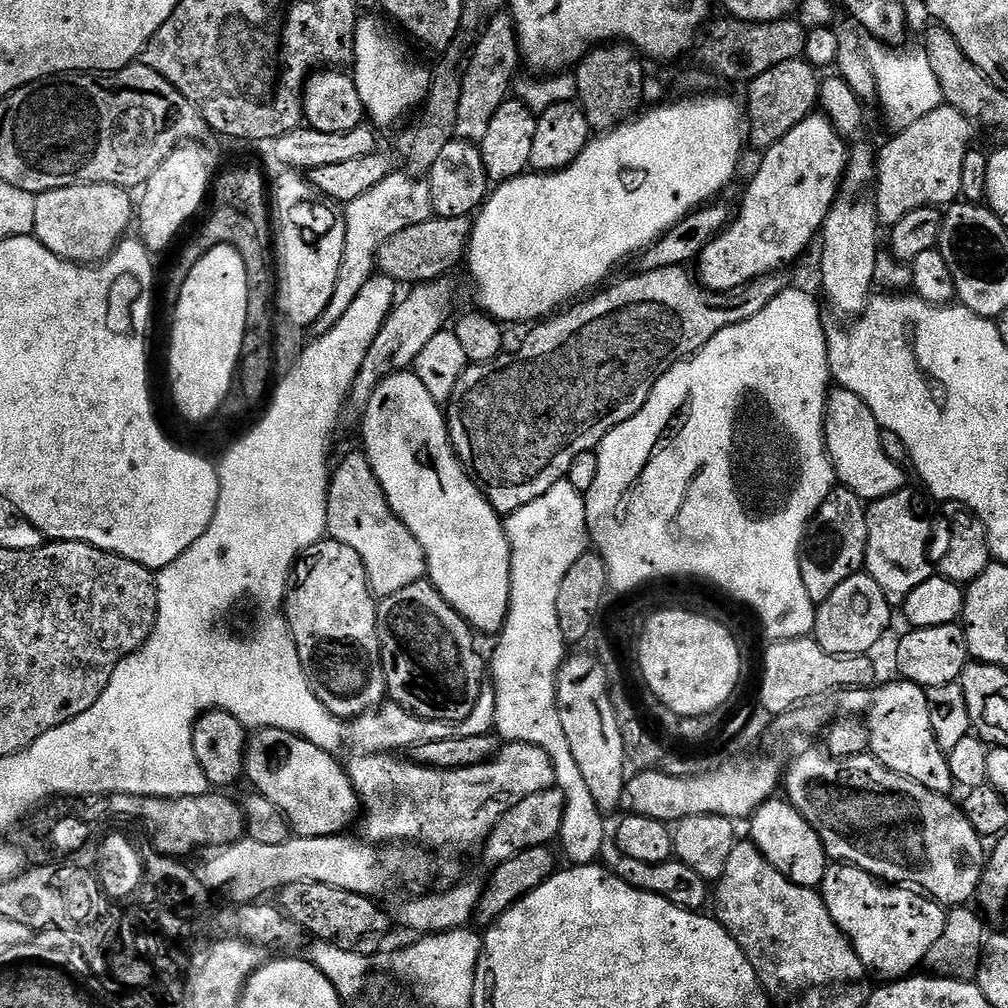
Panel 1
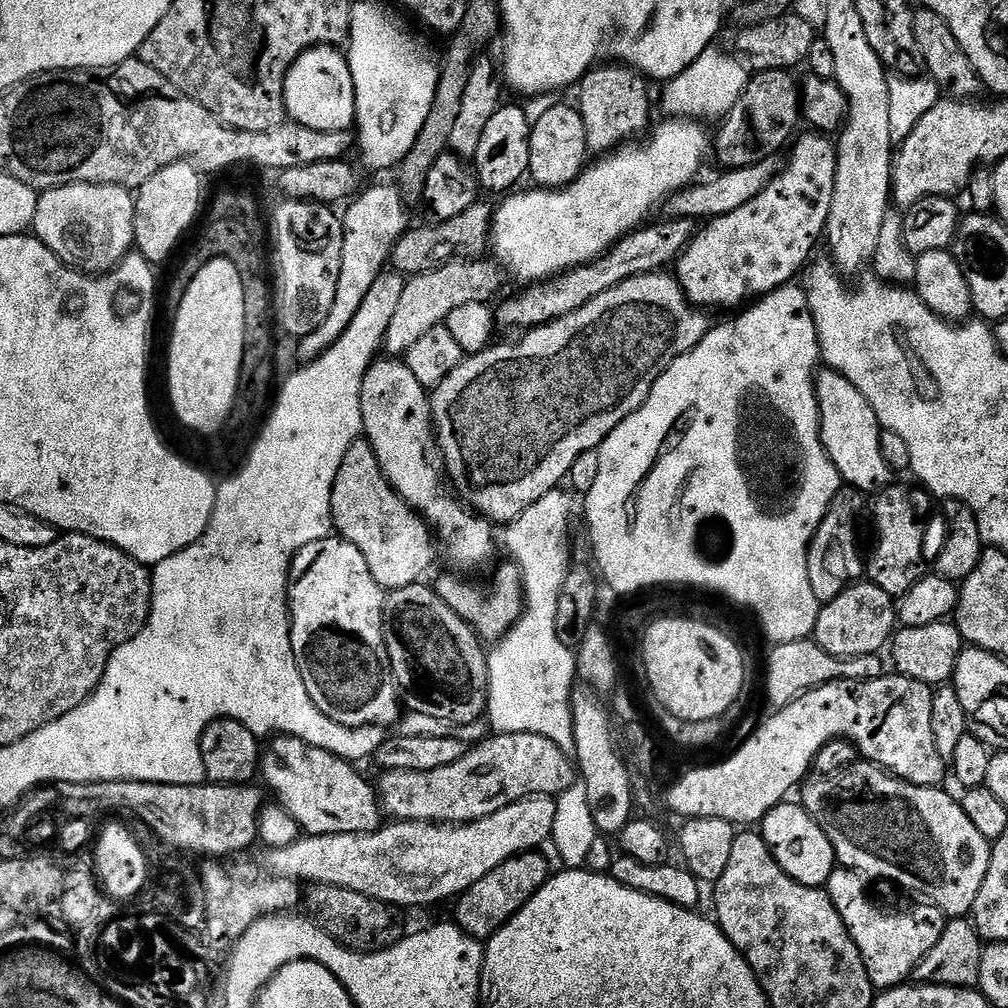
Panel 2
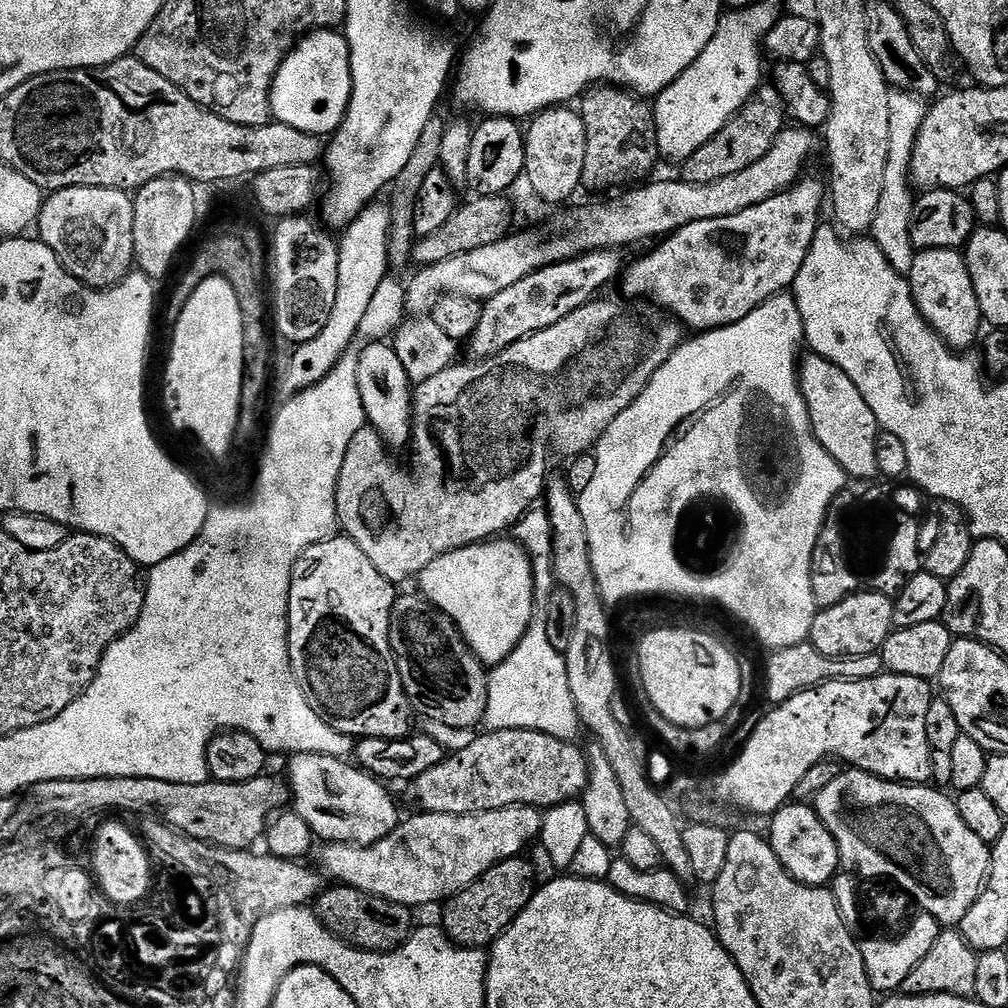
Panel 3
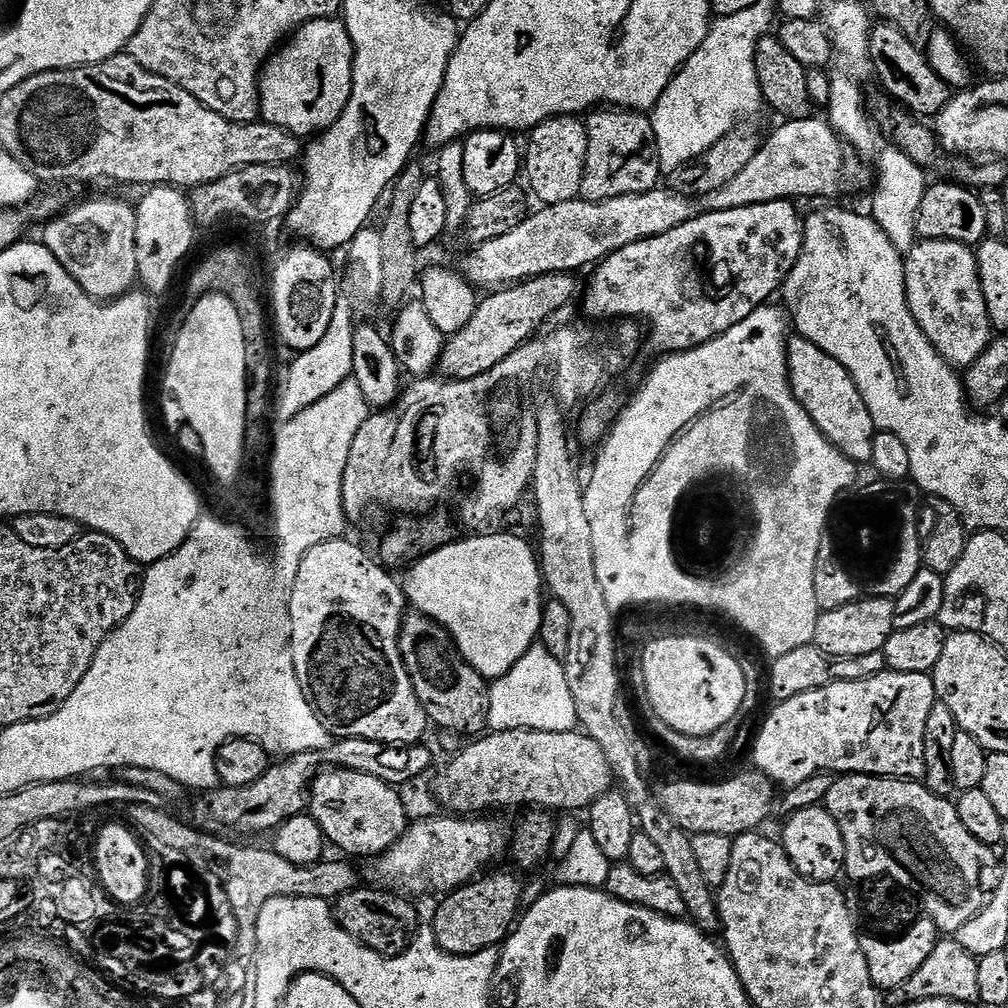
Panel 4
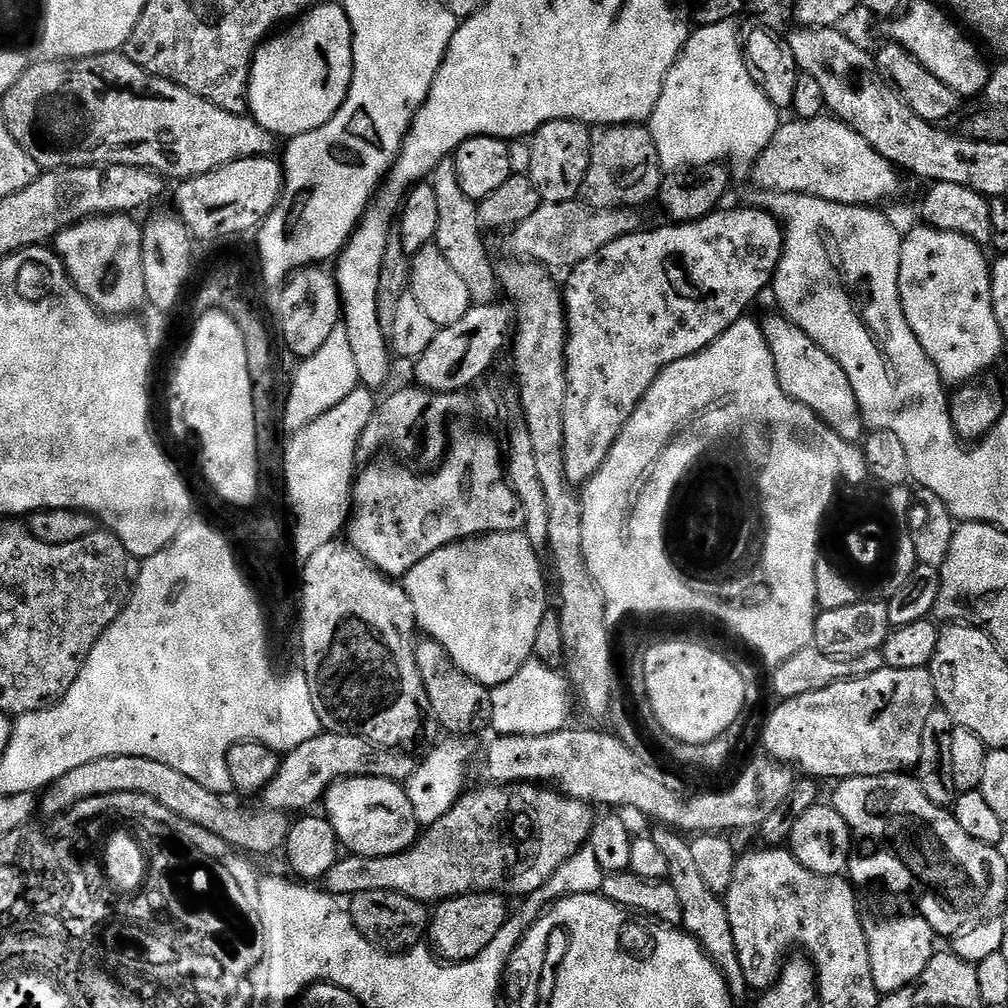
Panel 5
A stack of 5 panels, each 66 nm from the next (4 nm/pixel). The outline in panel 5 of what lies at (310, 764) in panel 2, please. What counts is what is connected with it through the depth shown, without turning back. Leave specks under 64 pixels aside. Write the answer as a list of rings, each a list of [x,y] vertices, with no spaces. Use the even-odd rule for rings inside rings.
[[[346,778],[329,786],[322,801],[322,812],[330,822],[337,841],[344,844],[349,853],[354,856],[397,856],[406,852],[418,839],[422,825],[414,818],[414,806],[410,806],[408,790],[404,784],[395,784],[386,778]]]

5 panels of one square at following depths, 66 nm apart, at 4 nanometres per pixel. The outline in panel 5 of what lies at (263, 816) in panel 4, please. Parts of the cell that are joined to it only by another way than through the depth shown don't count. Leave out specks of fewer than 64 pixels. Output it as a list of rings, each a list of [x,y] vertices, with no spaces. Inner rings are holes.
[[[321,731],[319,736],[310,738],[310,742],[302,742],[302,746],[291,749],[281,759],[278,774],[274,774],[274,778],[266,785],[262,793],[263,807],[270,812],[282,812],[285,814],[304,814],[321,803],[324,799],[325,792],[328,791],[330,785],[339,780],[346,778],[386,778],[393,780],[395,784],[404,784],[410,778],[410,774],[414,774],[418,763],[417,757],[411,756],[408,748],[387,748],[386,746],[378,746],[374,742],[370,742],[361,736],[355,736],[349,732],[330,732]]]

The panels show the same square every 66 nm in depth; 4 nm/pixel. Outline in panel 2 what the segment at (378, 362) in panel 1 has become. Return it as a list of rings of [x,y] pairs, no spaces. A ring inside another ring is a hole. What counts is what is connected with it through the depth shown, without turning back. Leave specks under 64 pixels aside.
[[[461,258],[442,265],[438,270],[411,277],[402,290],[402,298],[394,310],[394,319],[384,335],[383,351],[389,357],[400,358],[427,332],[443,325],[450,310],[466,306],[466,302],[488,304],[491,296],[500,288],[502,272],[491,259]]]

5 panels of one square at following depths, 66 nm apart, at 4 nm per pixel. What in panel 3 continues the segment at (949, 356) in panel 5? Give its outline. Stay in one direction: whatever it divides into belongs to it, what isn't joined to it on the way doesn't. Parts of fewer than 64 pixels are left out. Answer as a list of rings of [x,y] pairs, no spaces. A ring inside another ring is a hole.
[[[925,248],[915,253],[913,269],[906,275],[912,286],[912,297],[924,321],[944,339],[953,350],[968,350],[981,335],[982,317],[970,270],[966,270],[963,255],[954,248]]]

